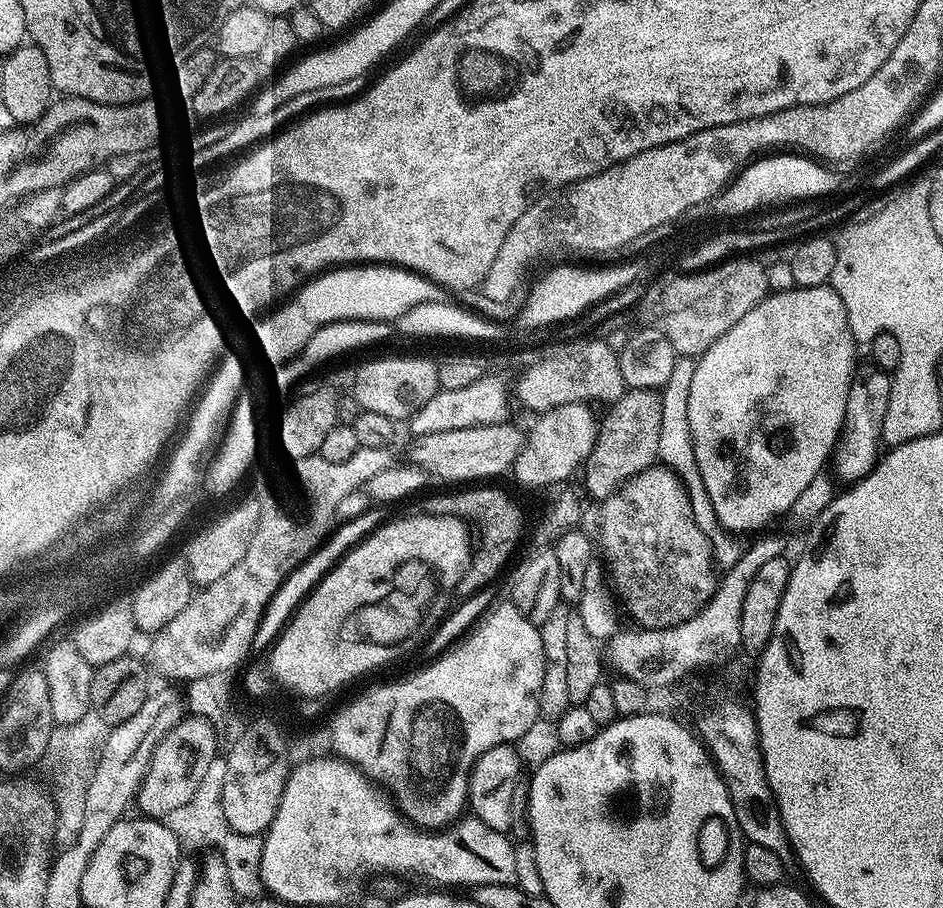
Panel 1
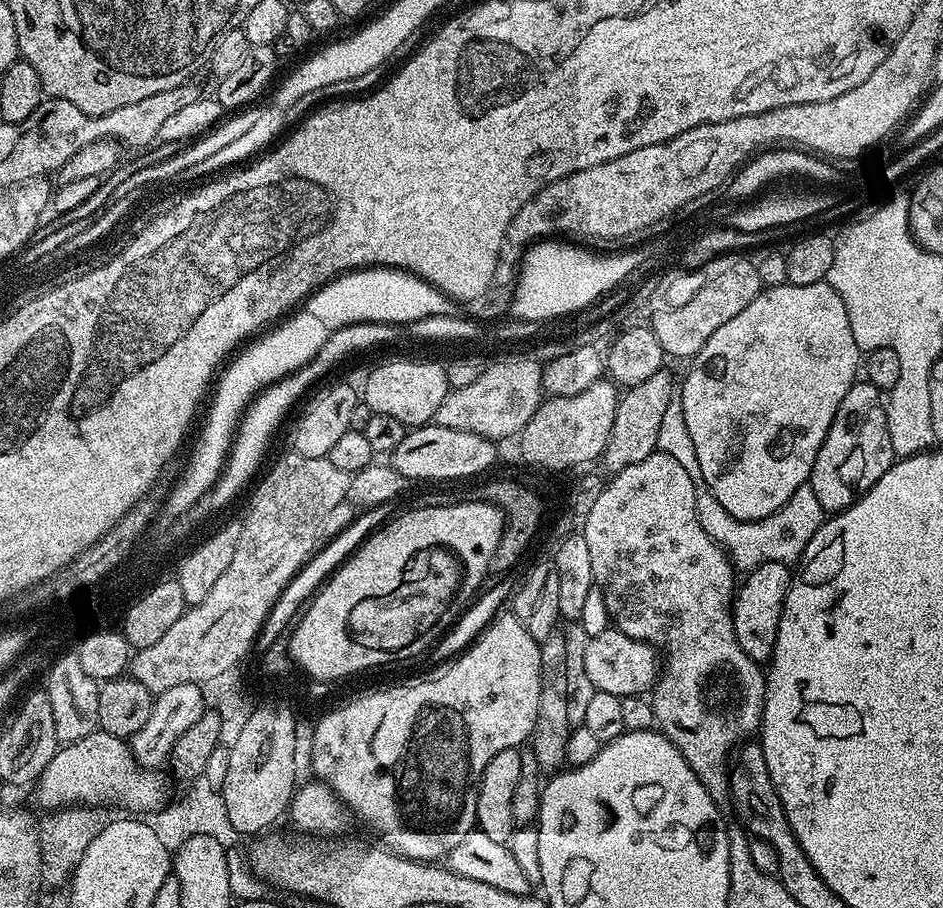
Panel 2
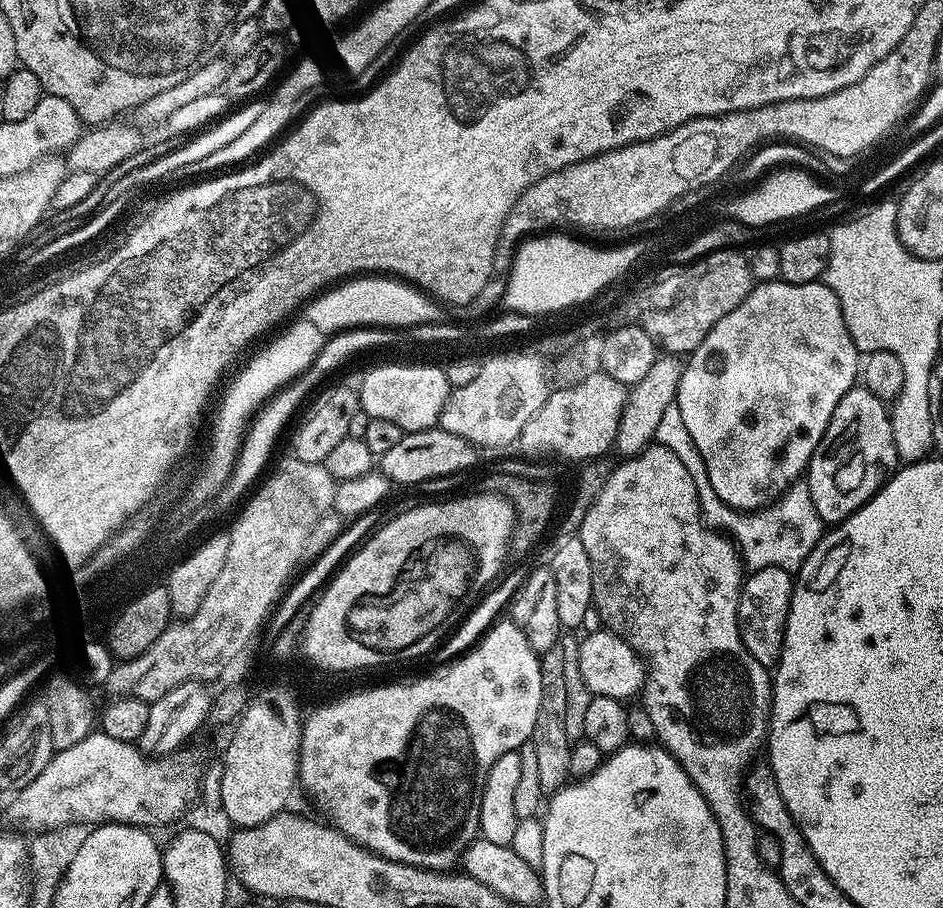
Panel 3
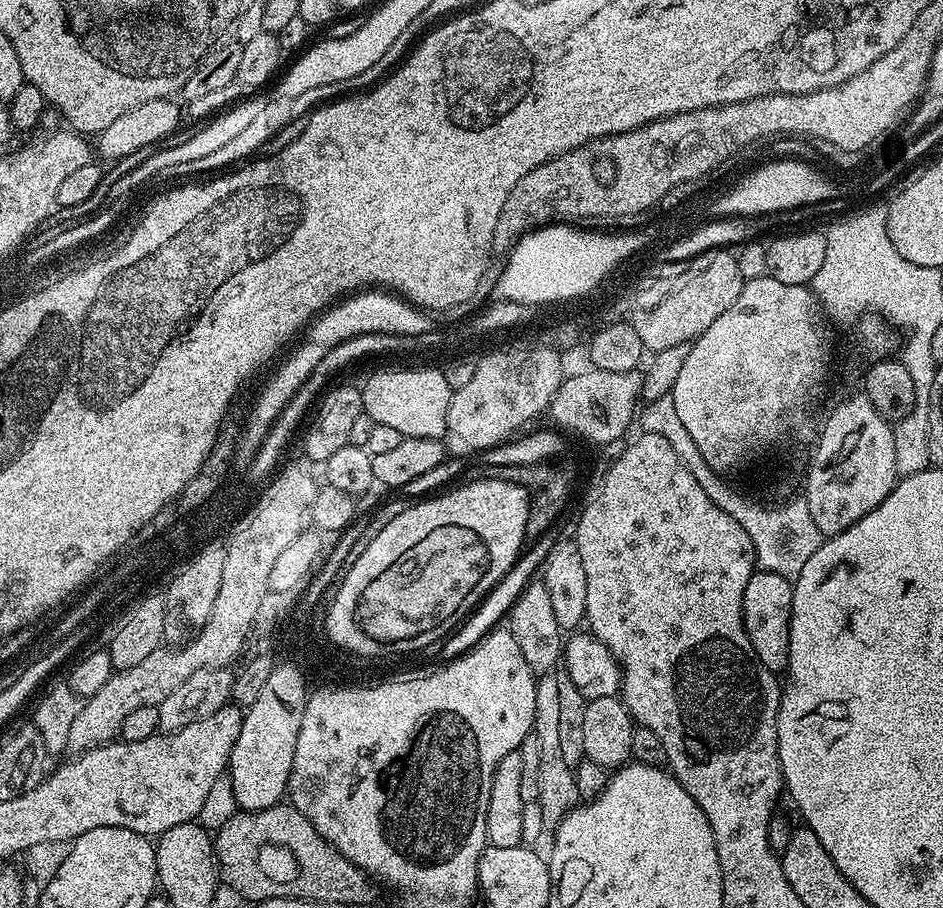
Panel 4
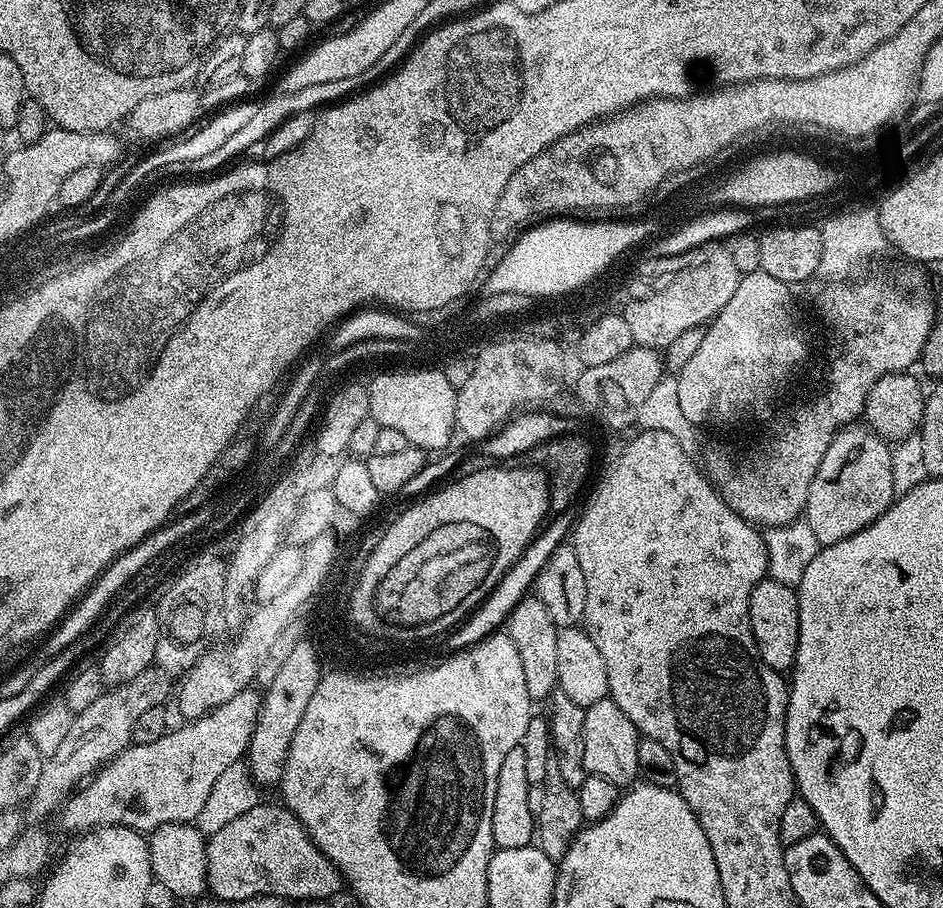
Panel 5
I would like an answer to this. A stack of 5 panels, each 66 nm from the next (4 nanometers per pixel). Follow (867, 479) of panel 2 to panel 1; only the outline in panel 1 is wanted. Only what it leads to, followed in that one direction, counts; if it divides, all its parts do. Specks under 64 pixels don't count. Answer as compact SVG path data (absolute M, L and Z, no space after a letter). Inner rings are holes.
M871 370L853 375L852 385L846 398L844 427L830 457L830 468L840 480L855 482L869 476L882 455L882 437L886 406L892 393L892 376L884 370Z

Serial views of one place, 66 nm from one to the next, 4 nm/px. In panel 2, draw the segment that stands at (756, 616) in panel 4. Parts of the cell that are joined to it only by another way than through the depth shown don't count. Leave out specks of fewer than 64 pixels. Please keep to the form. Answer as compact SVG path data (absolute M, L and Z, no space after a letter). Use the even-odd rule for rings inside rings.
M766 562L747 573L734 593L732 629L736 641L738 646L742 646L742 650L746 650L750 659L761 666L767 665L774 654L774 642L778 638L778 626L786 602L788 585L794 579L793 573L790 574L788 571L789 565Z

